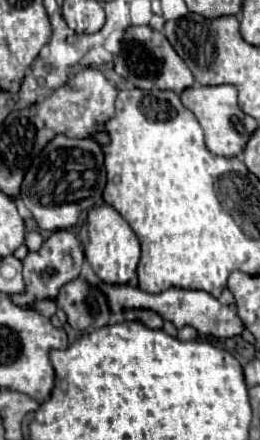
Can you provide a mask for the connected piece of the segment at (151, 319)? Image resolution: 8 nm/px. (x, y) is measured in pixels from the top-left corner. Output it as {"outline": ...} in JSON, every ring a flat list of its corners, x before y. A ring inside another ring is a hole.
{"outline":[[128,309,124,311,126,319,140,319,146,327,162,327,162,317,150,309]]}

